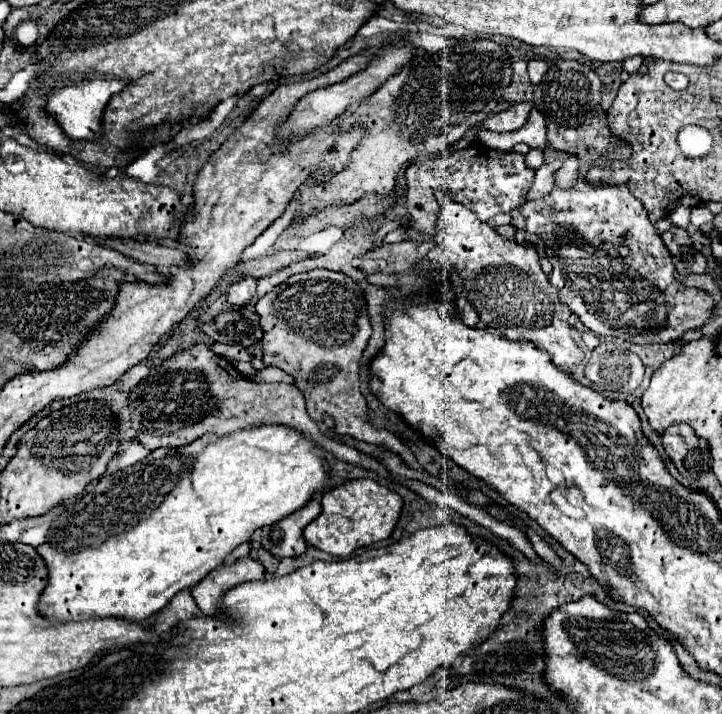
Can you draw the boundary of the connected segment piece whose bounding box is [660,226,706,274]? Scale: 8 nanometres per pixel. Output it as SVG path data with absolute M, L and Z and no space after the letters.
M674 226L672 230L660 234L662 242L670 250L672 258L676 260L676 266L680 270L688 270L692 274L704 274L706 272L706 258L692 248L692 240L688 240L686 230Z

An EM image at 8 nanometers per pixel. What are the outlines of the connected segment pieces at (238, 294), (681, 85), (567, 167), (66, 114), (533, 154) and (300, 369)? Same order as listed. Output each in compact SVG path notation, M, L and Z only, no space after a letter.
M242 278L238 282L234 282L228 290L226 290L228 302L236 304L236 306L244 306L250 298L252 298L252 278Z
M668 72L666 74L666 84L674 90L684 90L688 86L688 78L684 74L678 74L678 72Z
M576 157L567 159L563 168L554 174L554 186L562 188L562 190L570 189L574 185L574 180L578 178L578 166L580 166L580 162Z
M84 80L84 82L72 82L64 88L58 88L48 96L46 112L56 118L60 128L66 132L66 136L74 140L96 140L102 136L102 112L108 104L108 100L126 86L124 80Z
M530 150L528 154L526 154L526 166L530 166L532 170L538 170L540 166L544 164L544 150Z
M330 270L294 274L264 294L254 310L262 320L264 366L276 366L294 376L314 422L322 422L328 414L334 420L334 434L352 436L368 444L384 444L400 454L406 466L420 468L414 454L392 432L378 430L368 420L366 400L360 394L358 360L368 344L372 326L366 298L350 276Z

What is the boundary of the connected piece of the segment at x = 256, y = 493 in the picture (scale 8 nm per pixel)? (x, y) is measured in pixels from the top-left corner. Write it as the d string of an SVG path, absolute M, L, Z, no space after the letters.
M256 426L250 430L242 430L236 434L228 436L214 436L214 434L204 434L202 438L194 440L194 444L186 444L184 448L158 448L150 452L144 460L118 470L114 474L108 474L98 480L98 484L92 484L86 488L84 496L74 502L72 508L64 510L50 526L48 530L48 540L36 548L36 552L42 556L46 568L48 568L48 582L46 588L42 590L42 600L38 602L38 614L46 616L52 622L80 622L88 618L122 618L130 622L142 622L150 618L152 614L160 612L176 592L194 588L210 570L220 566L224 558L242 542L248 542L250 536L254 534L256 528L276 524L290 512L300 510L310 496L318 494L320 490L326 488L328 482L328 470L324 470L324 460L314 452L318 446L304 438L300 432L288 428L288 426Z

